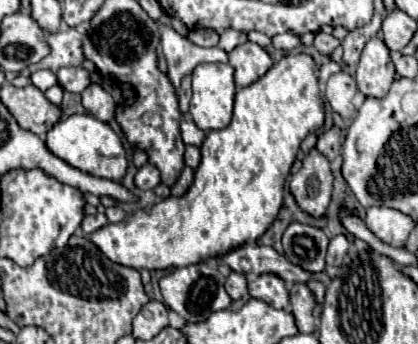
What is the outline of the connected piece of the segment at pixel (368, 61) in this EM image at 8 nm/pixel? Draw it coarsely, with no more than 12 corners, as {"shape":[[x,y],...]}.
{"shape":[[380,36],[366,42],[356,84],[382,98],[394,80],[390,50]]}

